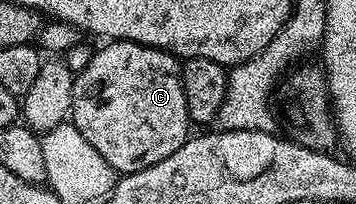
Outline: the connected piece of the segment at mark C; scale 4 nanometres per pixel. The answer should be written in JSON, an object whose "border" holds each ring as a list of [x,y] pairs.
{"border":[[[126,39],[109,41],[104,44],[106,47],[94,50],[91,61],[87,65],[87,69],[76,72],[73,81],[73,110],[71,112],[71,121],[79,129],[79,133],[83,133],[85,140],[91,145],[91,149],[95,149],[99,153],[99,157],[103,157],[103,161],[107,161],[113,166],[114,172],[121,175],[130,175],[139,169],[147,169],[151,165],[155,165],[159,161],[163,161],[163,157],[171,157],[171,153],[183,146],[191,138],[191,120],[189,118],[189,109],[187,107],[187,97],[183,89],[183,81],[181,80],[182,64],[179,62],[178,56],[168,52],[161,51],[158,47],[148,47],[142,43],[132,43]]]}

